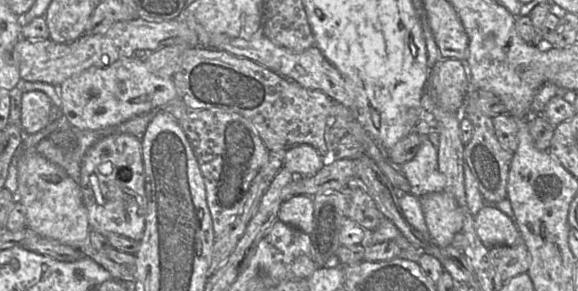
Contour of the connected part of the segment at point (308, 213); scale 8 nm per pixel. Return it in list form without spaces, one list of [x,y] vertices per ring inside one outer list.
[[[295,195],[286,199],[279,209],[278,220],[309,234],[314,227],[312,196]]]

